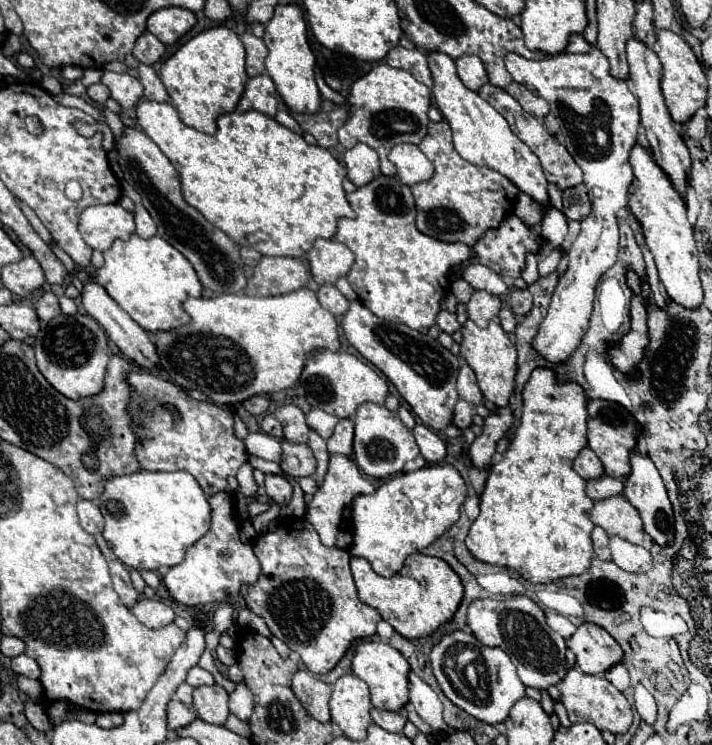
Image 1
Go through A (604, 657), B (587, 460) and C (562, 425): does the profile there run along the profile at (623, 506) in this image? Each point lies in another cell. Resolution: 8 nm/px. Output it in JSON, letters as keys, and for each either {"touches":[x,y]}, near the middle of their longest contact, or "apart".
{"A":"apart","B":"apart","C":{"touches":[589,515]}}

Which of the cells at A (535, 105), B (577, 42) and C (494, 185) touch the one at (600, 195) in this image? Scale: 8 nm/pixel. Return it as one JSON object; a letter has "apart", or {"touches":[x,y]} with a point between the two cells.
{"A":{"touches":[538,95]},"B":{"touches":[580,52]},"C":"apart"}

